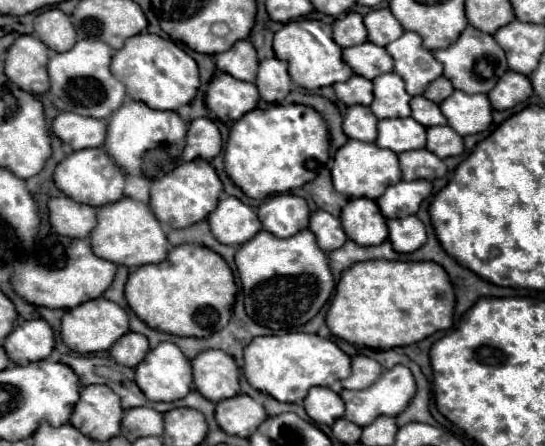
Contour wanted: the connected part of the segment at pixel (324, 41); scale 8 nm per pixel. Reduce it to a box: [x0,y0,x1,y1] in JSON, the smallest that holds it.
[273,18,353,90]

